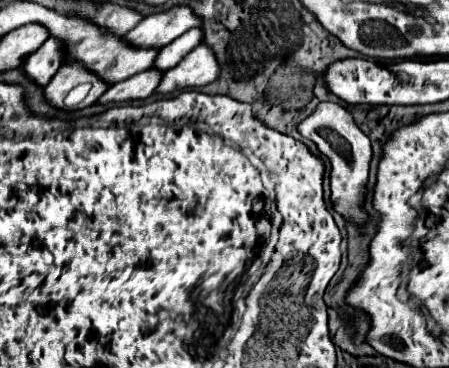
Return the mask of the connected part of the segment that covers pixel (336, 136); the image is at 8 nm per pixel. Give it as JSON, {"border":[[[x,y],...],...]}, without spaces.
{"border":[[[318,103],[316,109],[298,125],[298,133],[316,143],[320,155],[330,161],[330,189],[332,189],[332,203],[334,209],[350,219],[352,223],[364,223],[364,195],[366,195],[366,181],[368,181],[368,167],[370,167],[370,139],[358,129],[352,115],[338,103]]]}

